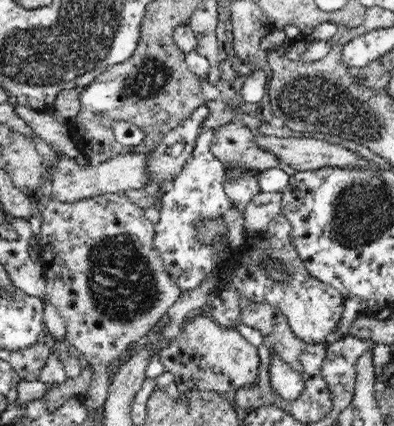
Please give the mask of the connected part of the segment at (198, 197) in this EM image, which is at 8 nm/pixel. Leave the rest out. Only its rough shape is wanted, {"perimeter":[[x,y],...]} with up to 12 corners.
{"perimeter":[[201,131],[164,191],[154,249],[182,291],[195,289],[226,238],[204,244],[198,221],[228,209],[226,166]]}

